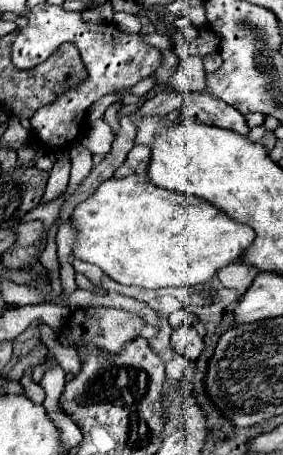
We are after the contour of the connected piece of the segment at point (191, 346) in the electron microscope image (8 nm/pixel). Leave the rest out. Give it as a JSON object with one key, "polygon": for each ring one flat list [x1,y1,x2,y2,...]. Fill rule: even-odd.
{"polygon":[[186,323,186,325,180,325,178,329,174,329,172,347,180,355,184,355,186,359,196,361,200,351,204,349,204,339,198,335,198,331,196,331,196,327,192,323]]}

